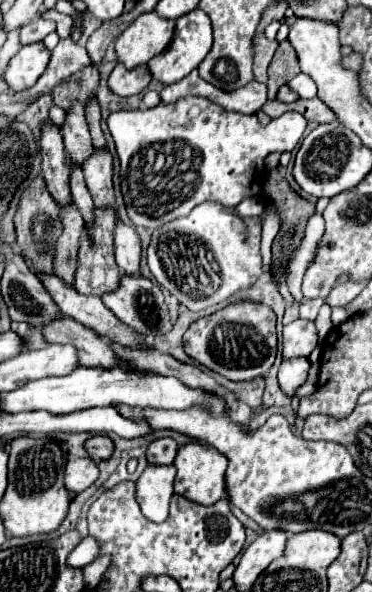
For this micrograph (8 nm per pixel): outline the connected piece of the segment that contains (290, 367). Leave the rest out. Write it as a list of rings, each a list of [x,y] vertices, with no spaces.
[[[292,359],[292,363],[280,365],[278,383],[280,383],[280,389],[284,391],[284,395],[288,395],[290,399],[296,395],[298,387],[304,385],[304,381],[308,377],[308,369],[310,369],[308,359]]]

